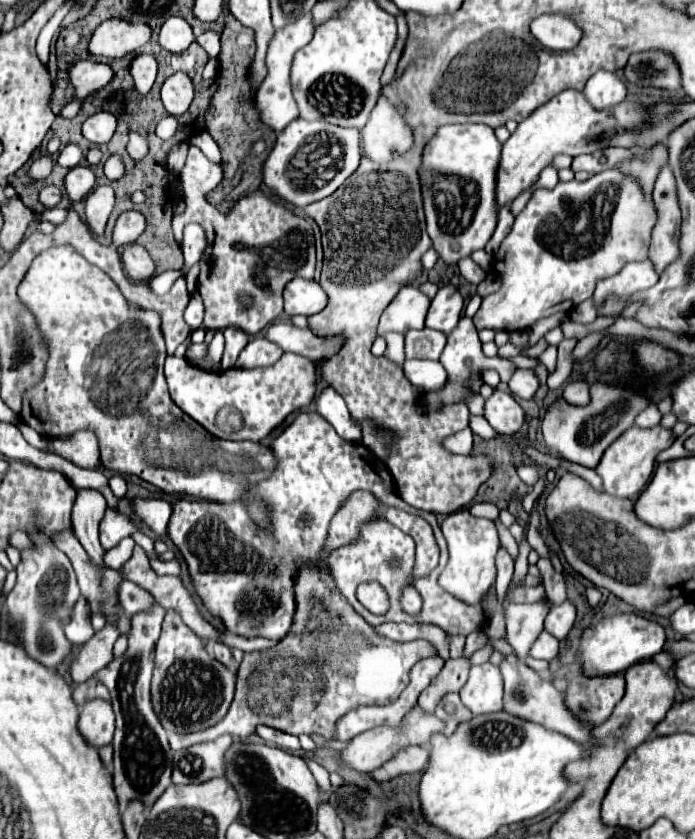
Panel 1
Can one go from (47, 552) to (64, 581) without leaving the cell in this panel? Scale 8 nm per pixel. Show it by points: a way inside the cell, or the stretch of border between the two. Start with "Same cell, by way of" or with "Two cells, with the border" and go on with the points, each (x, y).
Same cell, by way of (58, 567)

